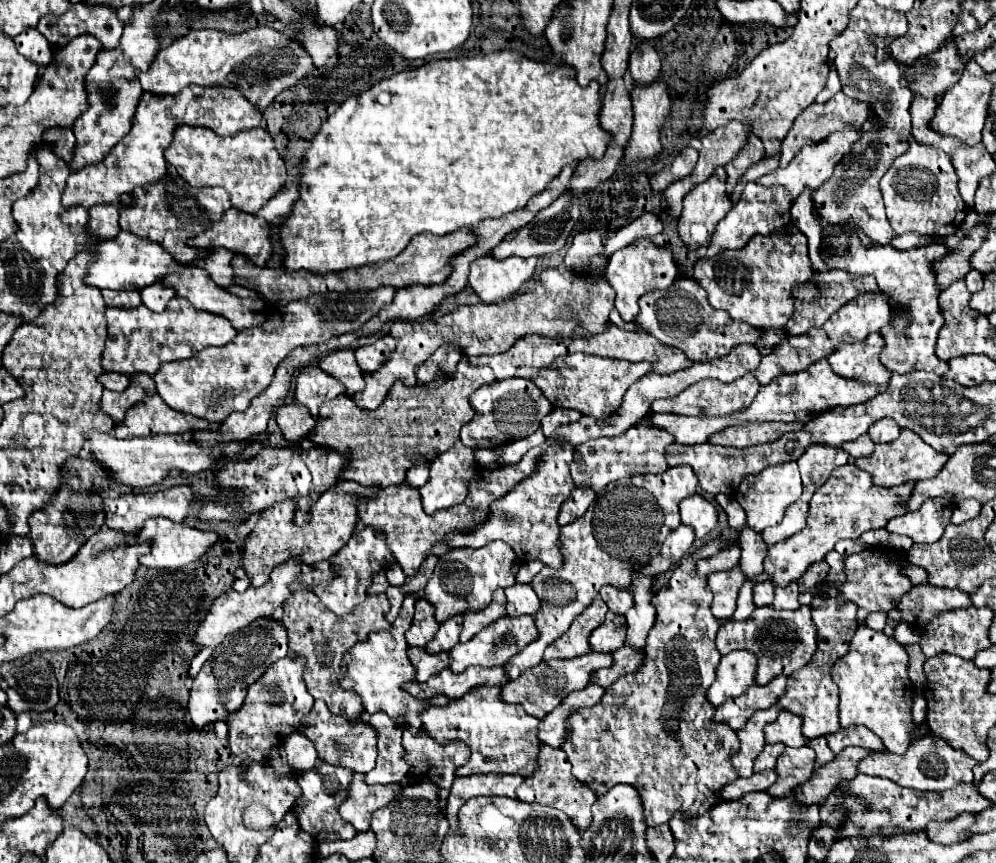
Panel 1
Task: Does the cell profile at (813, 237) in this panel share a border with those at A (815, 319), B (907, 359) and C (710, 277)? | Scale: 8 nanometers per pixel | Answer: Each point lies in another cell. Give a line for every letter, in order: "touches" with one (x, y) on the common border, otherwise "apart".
A: touches (821, 272)
B: touches (818, 249)
C: touches (807, 245)

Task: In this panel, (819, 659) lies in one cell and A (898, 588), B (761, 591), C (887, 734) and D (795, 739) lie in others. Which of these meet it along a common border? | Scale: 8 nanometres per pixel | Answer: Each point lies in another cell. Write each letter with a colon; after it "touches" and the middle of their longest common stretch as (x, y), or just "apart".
A: touches (845, 603)
B: apart
C: touches (834, 681)
D: touches (797, 718)

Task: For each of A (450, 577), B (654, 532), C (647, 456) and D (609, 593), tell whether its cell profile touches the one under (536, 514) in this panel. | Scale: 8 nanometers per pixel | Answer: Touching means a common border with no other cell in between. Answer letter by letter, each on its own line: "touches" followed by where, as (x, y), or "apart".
A: touches (484, 545)
B: touches (560, 553)
C: touches (569, 468)
D: apart

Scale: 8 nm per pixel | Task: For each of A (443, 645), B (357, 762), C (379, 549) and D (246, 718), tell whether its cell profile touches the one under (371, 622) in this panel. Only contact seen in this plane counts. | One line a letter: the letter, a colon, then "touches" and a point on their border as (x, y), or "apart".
A: apart
B: touches (335, 713)
C: touches (325, 605)
D: touches (302, 671)

